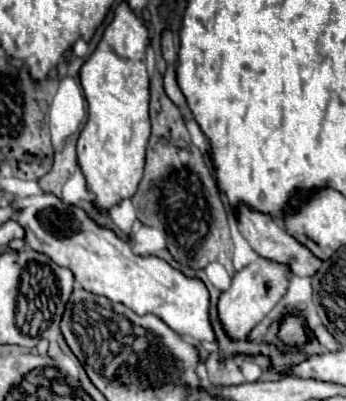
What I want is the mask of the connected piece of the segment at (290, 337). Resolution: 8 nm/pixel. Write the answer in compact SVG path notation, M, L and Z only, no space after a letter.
M287 315L281 323L281 329L279 329L279 335L281 339L287 343L287 345L303 345L307 341L305 337L305 331L301 327L301 319L295 317L295 315Z

